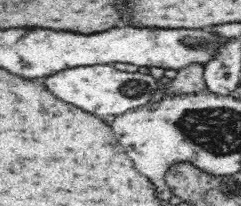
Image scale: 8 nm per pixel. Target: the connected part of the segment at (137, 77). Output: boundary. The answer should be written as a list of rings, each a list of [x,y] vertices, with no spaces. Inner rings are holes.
[[[111,64],[67,68],[44,79],[45,85],[49,87],[49,91],[55,97],[59,97],[87,113],[93,113],[97,117],[118,116],[149,103],[162,83],[153,78],[150,73],[119,71]]]

